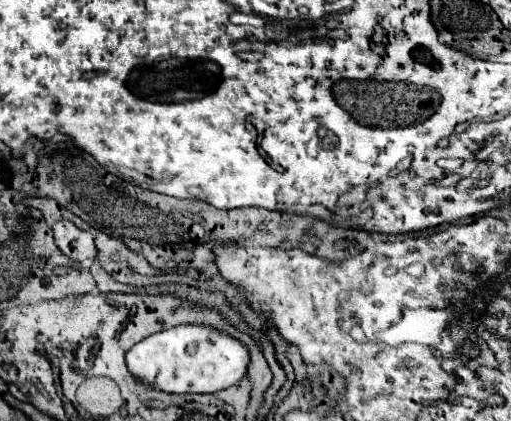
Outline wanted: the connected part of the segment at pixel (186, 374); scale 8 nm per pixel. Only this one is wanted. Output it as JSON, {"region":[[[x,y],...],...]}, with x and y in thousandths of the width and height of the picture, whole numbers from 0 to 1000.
{"region":[[[350,772],[272,810],[245,843],[245,857],[252,886],[268,895],[268,905],[319,933],[421,933],[460,914],[472,905],[472,895],[479,895],[487,834],[464,805],[452,805],[413,777]]]}

